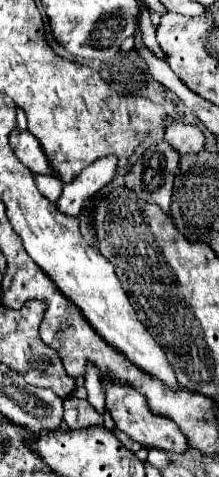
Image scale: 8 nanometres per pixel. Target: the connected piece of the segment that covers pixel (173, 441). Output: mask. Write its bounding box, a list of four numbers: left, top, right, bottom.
[102,378,186,452]

